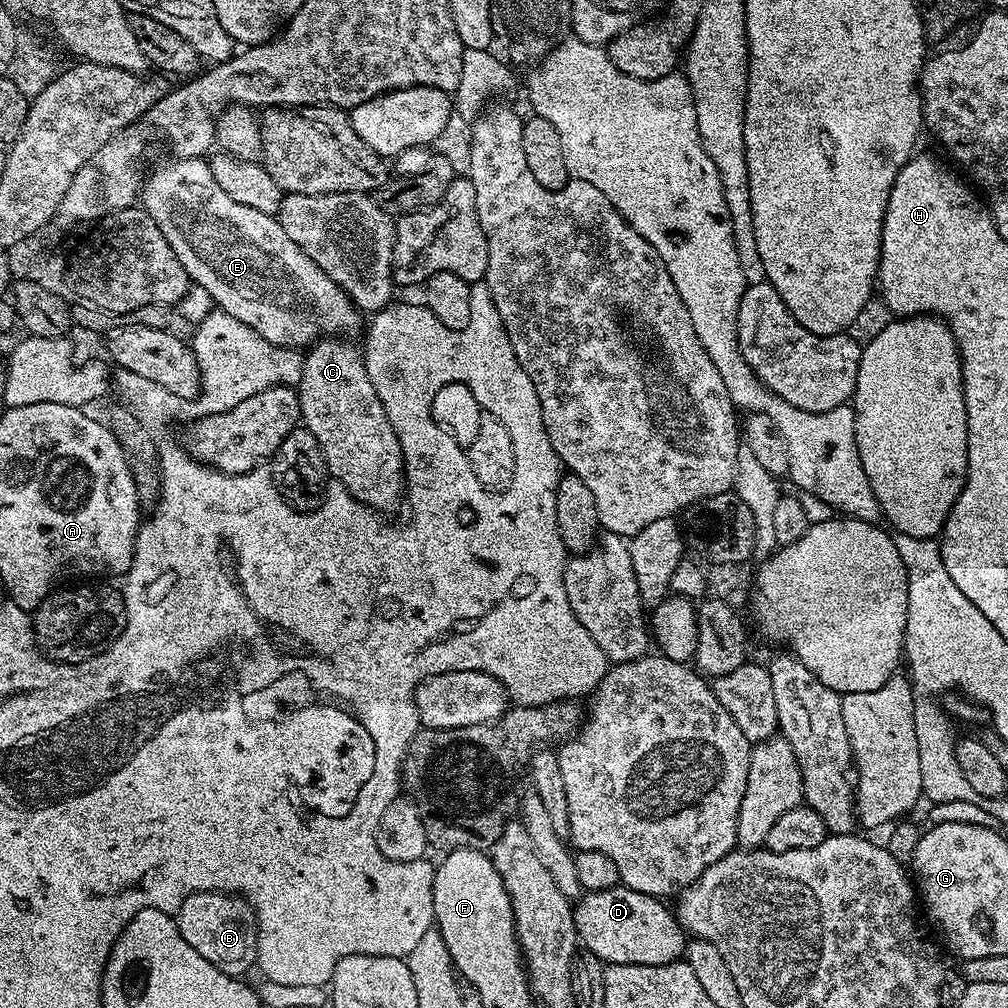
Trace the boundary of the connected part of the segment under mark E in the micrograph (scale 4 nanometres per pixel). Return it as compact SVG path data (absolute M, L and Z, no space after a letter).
M172 158L169 164L164 164L161 168L156 168L152 173L147 173L146 179L143 181L139 203L150 214L150 218L154 218L154 222L158 222L158 230L162 230L162 234L166 238L166 242L170 242L170 250L174 250L174 254L178 258L178 262L182 262L182 266L186 270L189 281L193 285L196 284L213 300L215 307L219 311L230 314L230 318L238 322L246 322L246 326L250 330L254 330L258 334L262 334L262 338L266 338L266 342L274 342L283 348L295 348L297 350L307 349L321 338L348 338L351 332L356 332L360 328L360 319L362 313L359 308L353 304L352 299L342 290L342 286L338 286L338 282L334 282L328 275L314 263L298 246L298 242L286 235L286 230L282 230L279 219L270 214L262 214L262 210L253 210L251 206L242 206L242 202L234 202L234 198L230 198L230 194L226 194L226 190L222 190L222 186L218 186L218 182L214 182L214 174L210 167L209 161L204 158Z

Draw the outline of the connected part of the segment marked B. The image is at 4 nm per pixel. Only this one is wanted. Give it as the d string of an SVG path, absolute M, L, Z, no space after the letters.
M195 892L182 902L178 923L182 938L227 976L243 977L256 964L256 912L243 896L230 892Z

